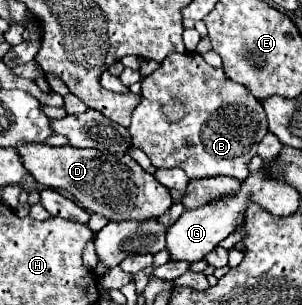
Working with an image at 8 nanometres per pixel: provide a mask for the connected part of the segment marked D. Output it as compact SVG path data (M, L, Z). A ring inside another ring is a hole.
M20 142L16 152L38 184L70 192L90 214L96 212L108 220L160 218L172 206L170 192L128 154L104 154L104 150L82 150L74 146L54 148L42 142Z

